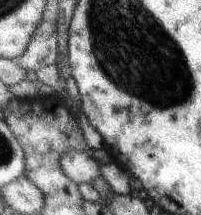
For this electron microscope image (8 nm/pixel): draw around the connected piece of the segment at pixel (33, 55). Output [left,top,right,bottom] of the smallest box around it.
[17,22,60,71]

